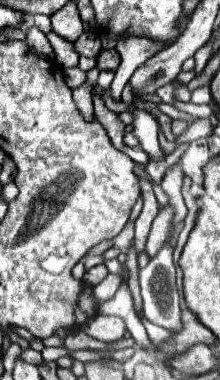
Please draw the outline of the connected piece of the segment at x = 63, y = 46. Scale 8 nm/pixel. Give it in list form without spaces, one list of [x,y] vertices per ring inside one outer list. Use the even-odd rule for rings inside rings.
[[[54,31],[48,33],[48,41],[50,41],[50,45],[52,45],[54,53],[56,53],[56,61],[58,61],[62,67],[76,67],[76,65],[78,65],[80,55],[76,53],[72,41],[56,35]]]

